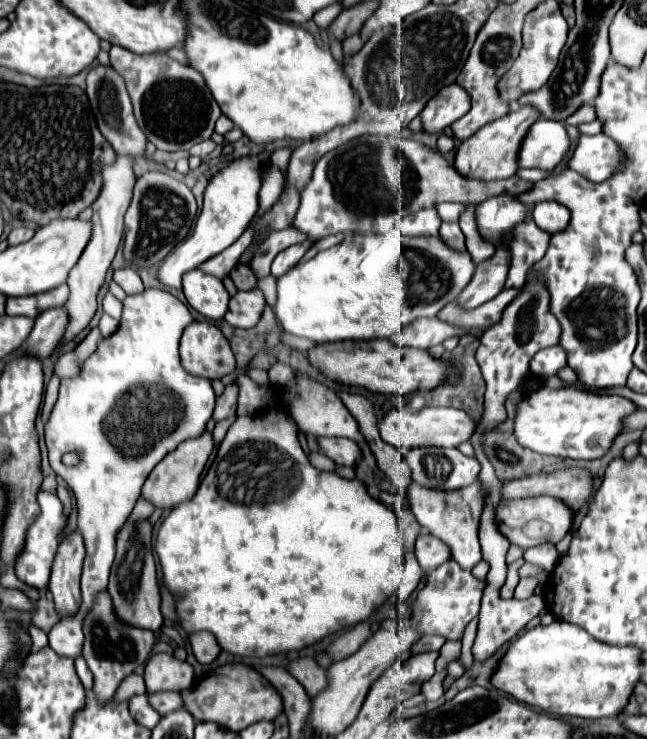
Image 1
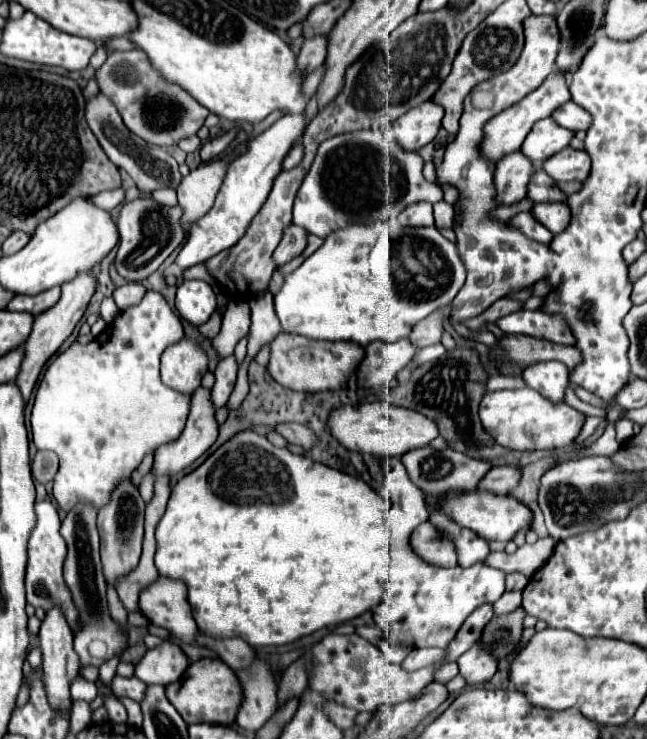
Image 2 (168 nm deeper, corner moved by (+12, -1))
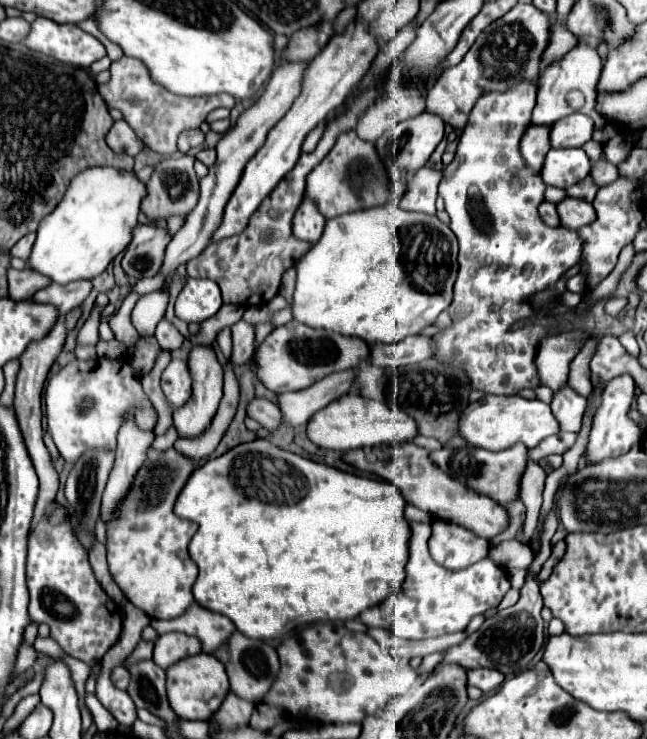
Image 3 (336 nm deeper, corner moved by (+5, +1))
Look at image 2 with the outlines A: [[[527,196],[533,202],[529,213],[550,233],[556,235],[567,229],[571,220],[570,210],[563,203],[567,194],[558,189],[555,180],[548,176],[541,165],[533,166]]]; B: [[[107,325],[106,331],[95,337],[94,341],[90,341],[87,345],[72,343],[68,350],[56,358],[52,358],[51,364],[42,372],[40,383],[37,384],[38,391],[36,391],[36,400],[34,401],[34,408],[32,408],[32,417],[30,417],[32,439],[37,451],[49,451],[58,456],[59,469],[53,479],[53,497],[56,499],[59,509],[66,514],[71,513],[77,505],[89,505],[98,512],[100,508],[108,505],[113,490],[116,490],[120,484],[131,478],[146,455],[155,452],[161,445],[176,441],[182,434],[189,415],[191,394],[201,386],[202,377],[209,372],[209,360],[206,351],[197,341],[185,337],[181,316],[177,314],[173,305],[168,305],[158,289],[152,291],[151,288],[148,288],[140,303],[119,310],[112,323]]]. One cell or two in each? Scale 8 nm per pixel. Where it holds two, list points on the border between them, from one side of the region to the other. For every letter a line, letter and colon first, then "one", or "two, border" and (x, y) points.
A: two, border (562, 202), (538, 201), (533, 203)
B: two, border (184, 337), (170, 344), (161, 353), (159, 374), (160, 379), (169, 387), (190, 394)

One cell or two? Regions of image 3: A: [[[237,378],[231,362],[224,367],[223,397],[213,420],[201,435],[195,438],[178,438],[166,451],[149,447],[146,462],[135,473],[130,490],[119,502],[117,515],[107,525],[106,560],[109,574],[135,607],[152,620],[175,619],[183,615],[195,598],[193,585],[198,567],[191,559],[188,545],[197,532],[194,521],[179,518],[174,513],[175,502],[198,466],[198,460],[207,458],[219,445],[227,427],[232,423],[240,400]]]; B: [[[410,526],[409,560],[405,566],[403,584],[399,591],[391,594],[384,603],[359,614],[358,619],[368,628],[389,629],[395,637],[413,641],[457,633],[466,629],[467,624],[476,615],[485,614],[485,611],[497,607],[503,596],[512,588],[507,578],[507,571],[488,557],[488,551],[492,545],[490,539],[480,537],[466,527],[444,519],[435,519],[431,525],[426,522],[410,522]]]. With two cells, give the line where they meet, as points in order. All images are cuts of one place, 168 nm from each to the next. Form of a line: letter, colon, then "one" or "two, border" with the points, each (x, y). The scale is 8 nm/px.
A: two, border (174, 445), (187, 456), (197, 460)
B: two, border (432, 524), (427, 547), (430, 556), (439, 565), (449, 570), (457, 570), (487, 557)

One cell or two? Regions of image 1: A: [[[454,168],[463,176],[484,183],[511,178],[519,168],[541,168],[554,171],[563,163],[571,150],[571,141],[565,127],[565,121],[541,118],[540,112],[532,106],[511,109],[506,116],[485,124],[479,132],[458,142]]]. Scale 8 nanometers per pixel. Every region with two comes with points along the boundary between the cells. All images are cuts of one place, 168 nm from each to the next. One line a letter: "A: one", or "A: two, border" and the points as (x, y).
A: two, border (541, 118), (529, 128), (522, 140), (517, 156), (517, 165), (519, 167)

